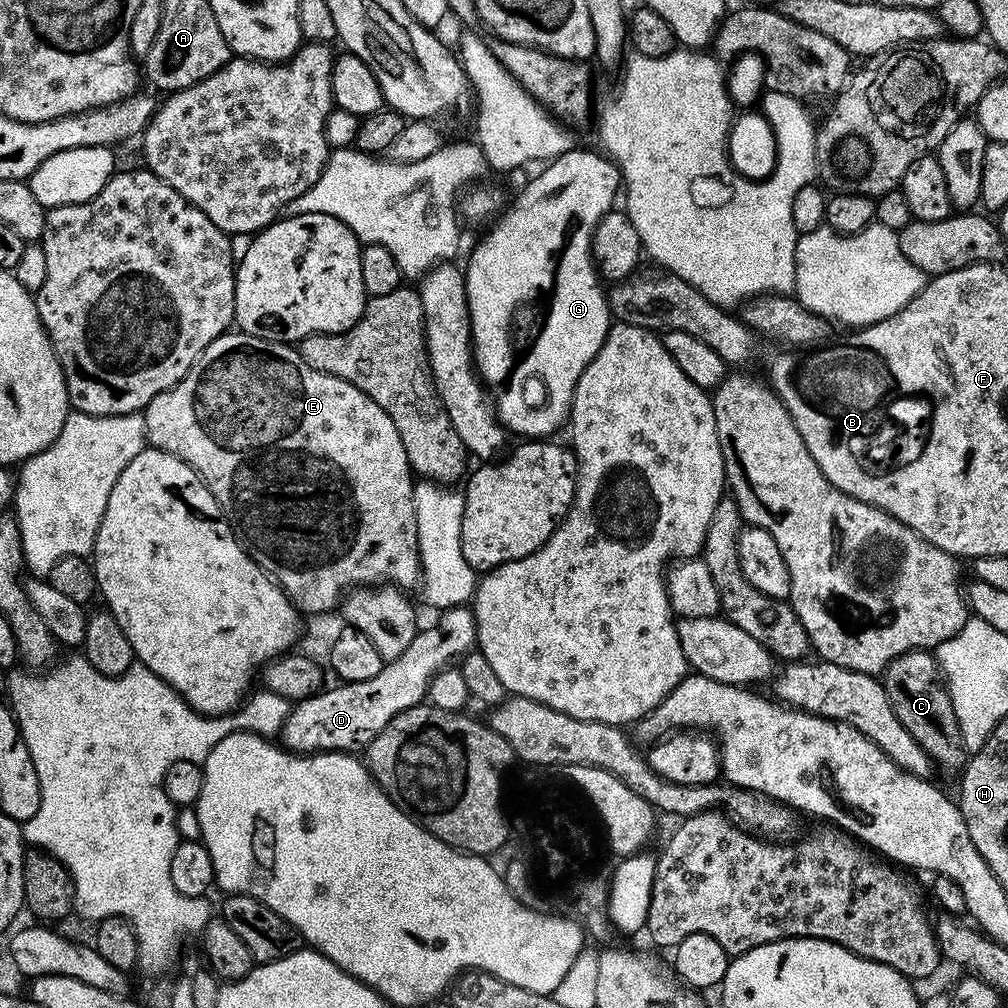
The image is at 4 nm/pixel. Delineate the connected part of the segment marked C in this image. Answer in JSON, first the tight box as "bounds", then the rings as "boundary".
{"bounds":[882,650,968,770],"boundary":[[[924,650],[905,652],[885,667],[882,683],[892,702],[895,716],[915,741],[928,752],[933,763],[940,769],[960,770],[967,764],[968,754],[957,738],[959,728],[953,710],[953,702],[947,687],[940,686],[940,670],[935,660]]]}

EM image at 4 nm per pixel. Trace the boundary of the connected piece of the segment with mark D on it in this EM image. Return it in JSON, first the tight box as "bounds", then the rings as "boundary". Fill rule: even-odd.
{"bounds":[278,607,474,754],"boundary":[[[453,607],[439,613],[440,621],[432,632],[432,641],[424,644],[423,635],[417,634],[410,646],[399,656],[389,659],[374,678],[366,682],[341,683],[341,688],[329,692],[317,691],[303,697],[300,704],[291,709],[286,722],[278,733],[283,747],[297,754],[318,752],[347,752],[356,754],[367,749],[376,735],[391,724],[393,718],[421,703],[428,695],[429,684],[439,664],[444,664],[448,656],[463,657],[474,648],[474,617],[471,607]]]}

